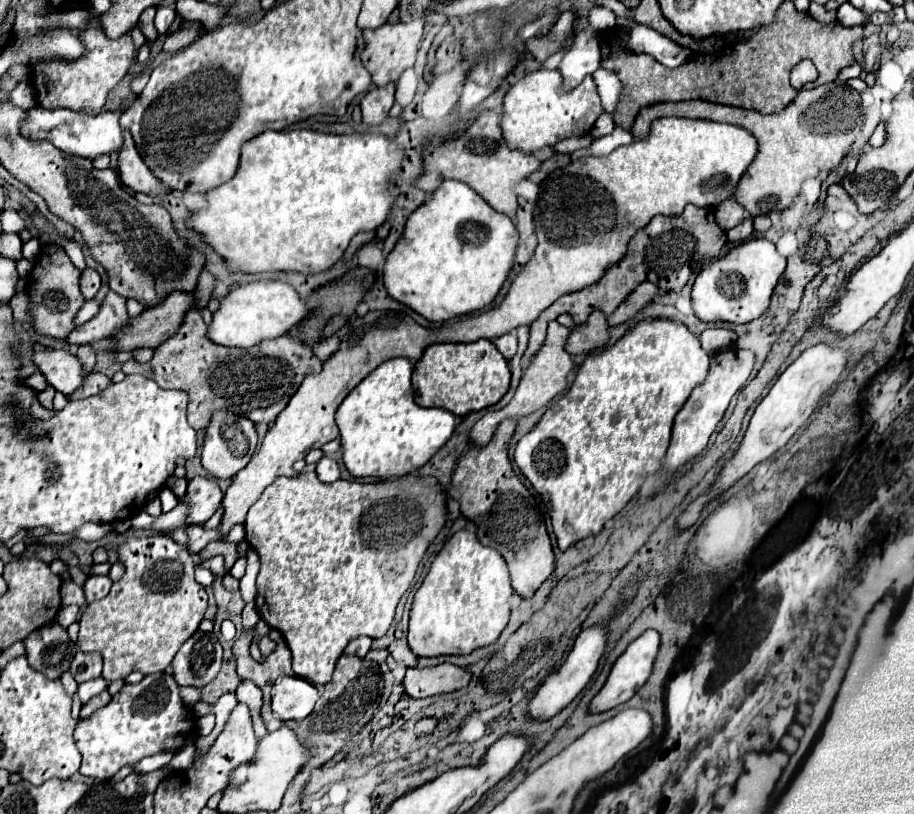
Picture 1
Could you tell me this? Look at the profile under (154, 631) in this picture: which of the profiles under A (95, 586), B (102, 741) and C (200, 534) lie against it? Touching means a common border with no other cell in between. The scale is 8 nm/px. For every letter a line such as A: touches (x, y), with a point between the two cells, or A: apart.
A: touches (103, 597)
B: touches (154, 672)
C: touches (191, 553)

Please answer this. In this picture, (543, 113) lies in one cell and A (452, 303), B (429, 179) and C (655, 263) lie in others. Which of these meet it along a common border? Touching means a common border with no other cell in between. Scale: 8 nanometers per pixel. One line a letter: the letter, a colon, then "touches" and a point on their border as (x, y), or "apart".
A: apart
B: touches (505, 140)
C: apart

